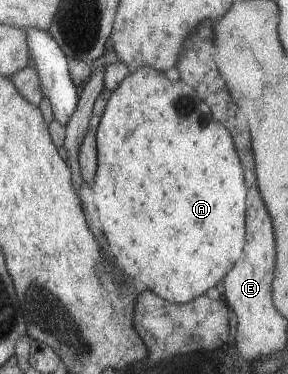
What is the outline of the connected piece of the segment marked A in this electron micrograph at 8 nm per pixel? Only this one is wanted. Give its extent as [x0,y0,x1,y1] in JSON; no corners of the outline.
[90,66,246,304]

